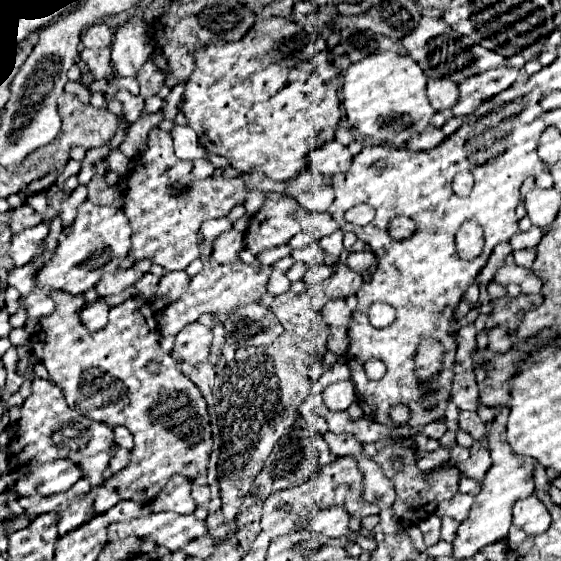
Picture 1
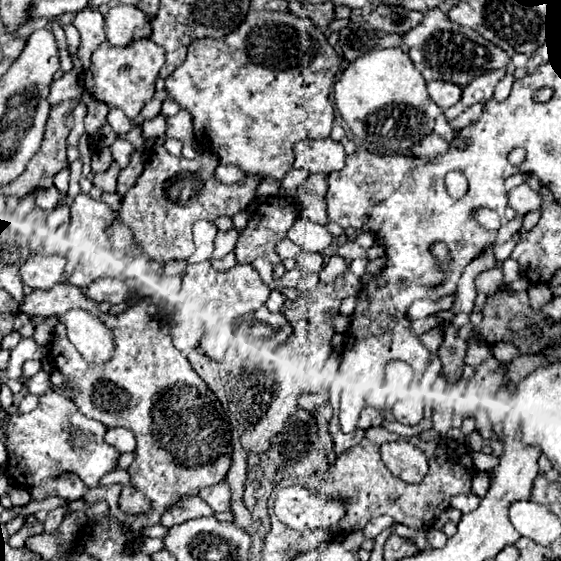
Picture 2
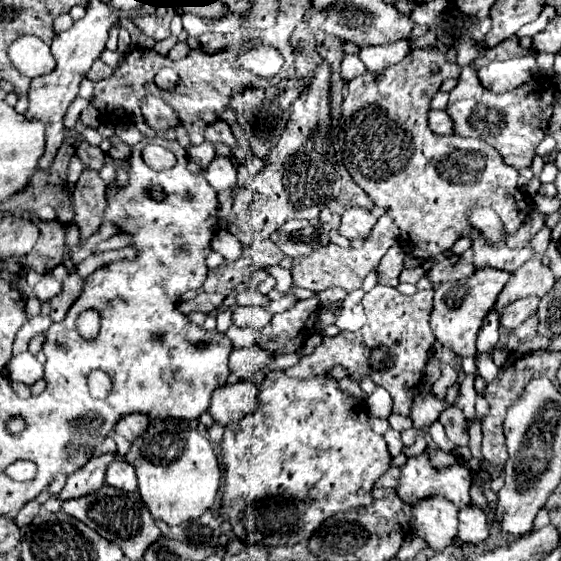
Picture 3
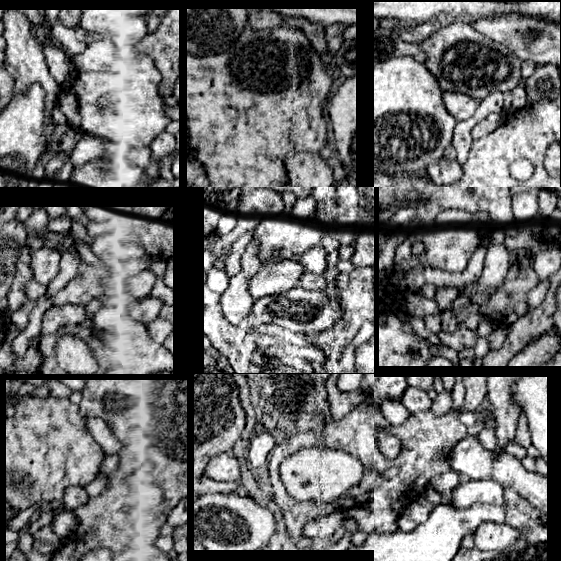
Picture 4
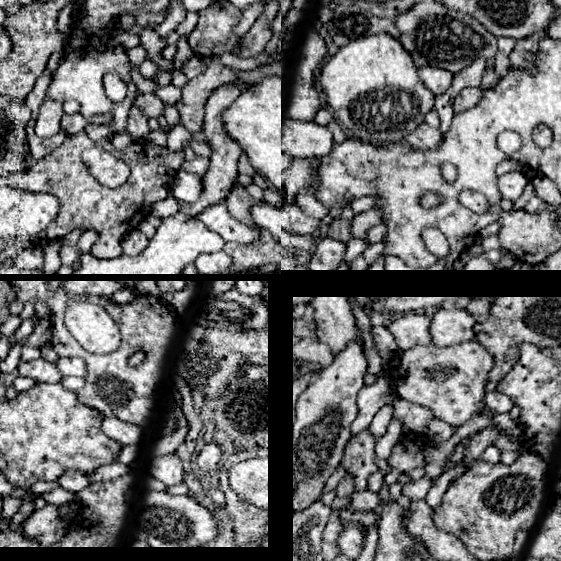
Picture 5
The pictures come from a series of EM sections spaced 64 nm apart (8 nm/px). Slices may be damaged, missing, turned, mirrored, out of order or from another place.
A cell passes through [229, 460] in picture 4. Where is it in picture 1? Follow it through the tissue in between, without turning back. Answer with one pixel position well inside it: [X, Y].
[200, 493]

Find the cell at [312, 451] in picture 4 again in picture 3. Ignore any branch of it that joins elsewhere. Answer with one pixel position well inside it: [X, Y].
[265, 60]

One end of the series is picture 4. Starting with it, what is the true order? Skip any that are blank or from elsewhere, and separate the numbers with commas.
4, 5, 2, 3, 1

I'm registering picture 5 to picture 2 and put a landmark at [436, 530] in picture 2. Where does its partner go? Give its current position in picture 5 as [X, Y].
[136, 237]

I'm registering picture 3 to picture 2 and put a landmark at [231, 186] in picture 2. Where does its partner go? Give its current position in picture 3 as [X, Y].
[327, 359]

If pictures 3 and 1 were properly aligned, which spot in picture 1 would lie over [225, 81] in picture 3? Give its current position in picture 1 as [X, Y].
[322, 489]

